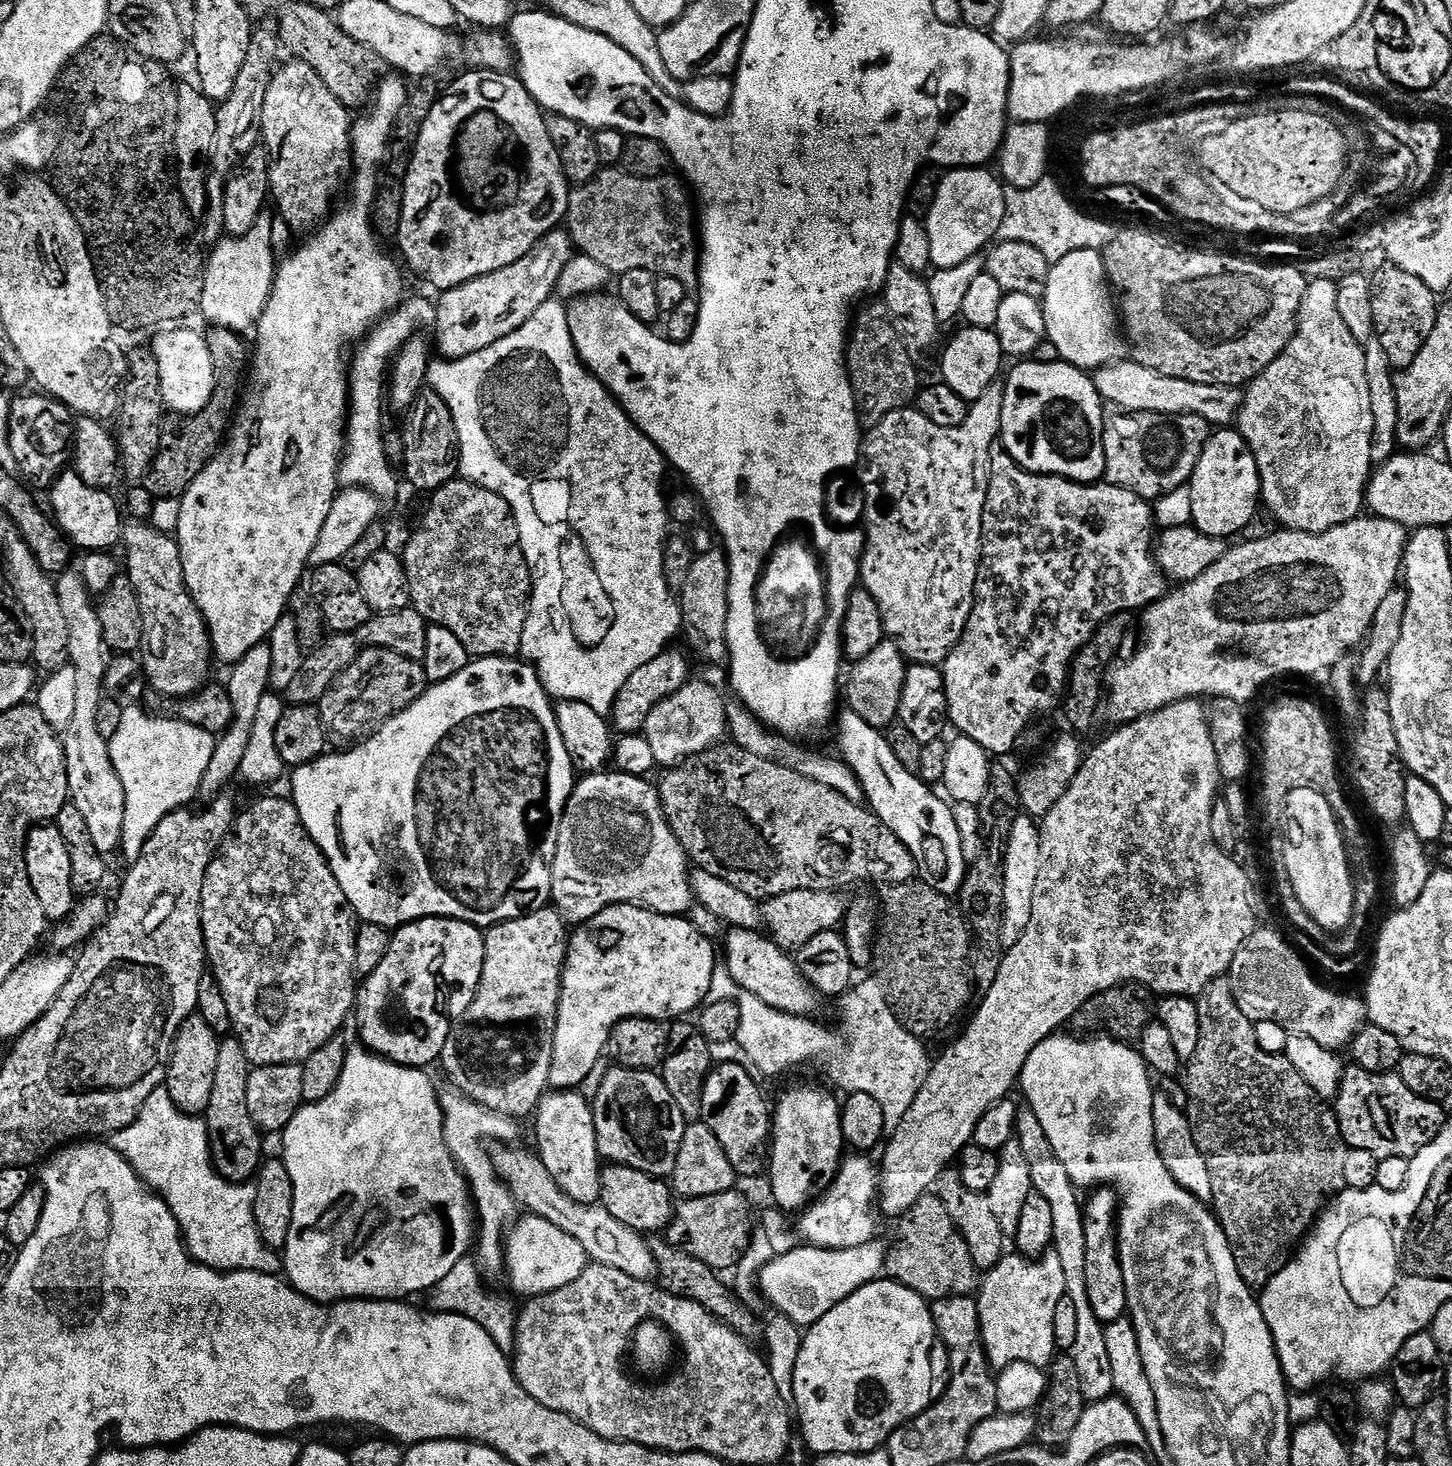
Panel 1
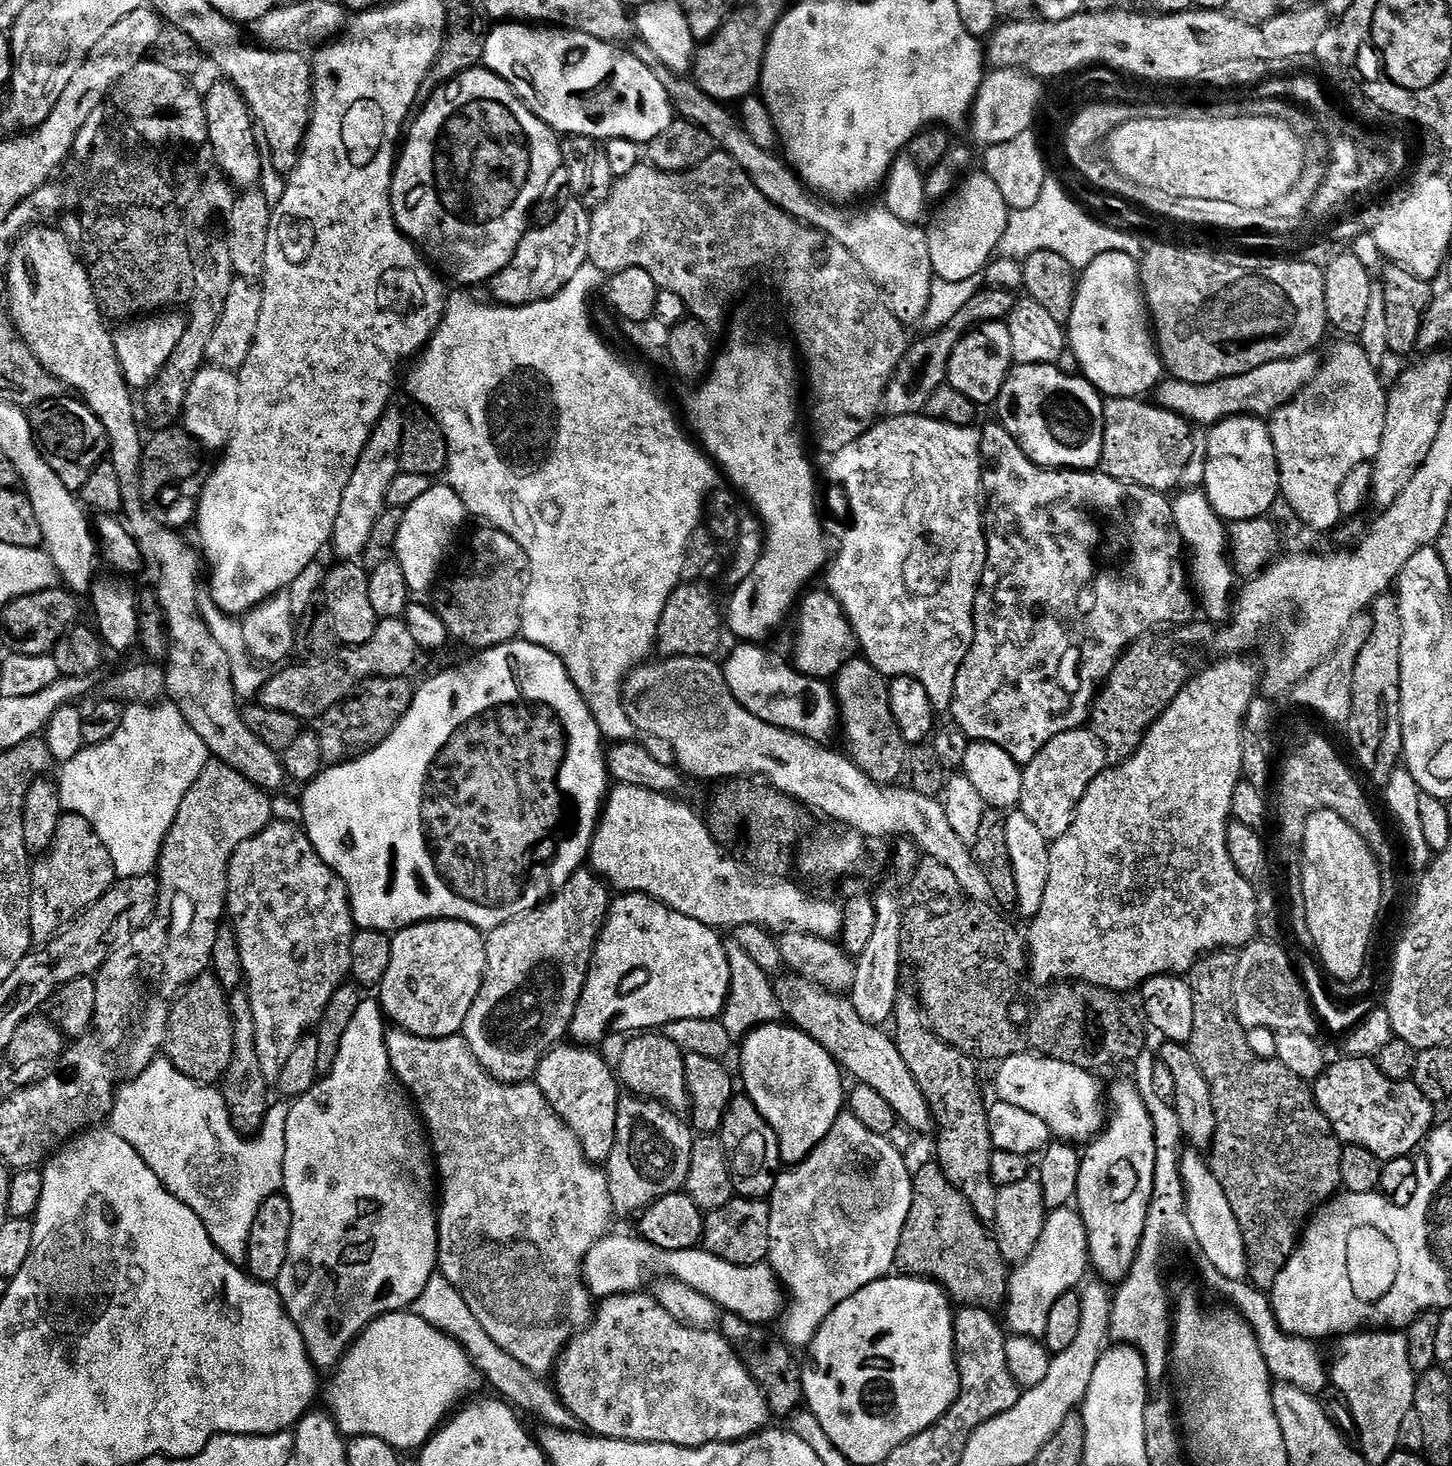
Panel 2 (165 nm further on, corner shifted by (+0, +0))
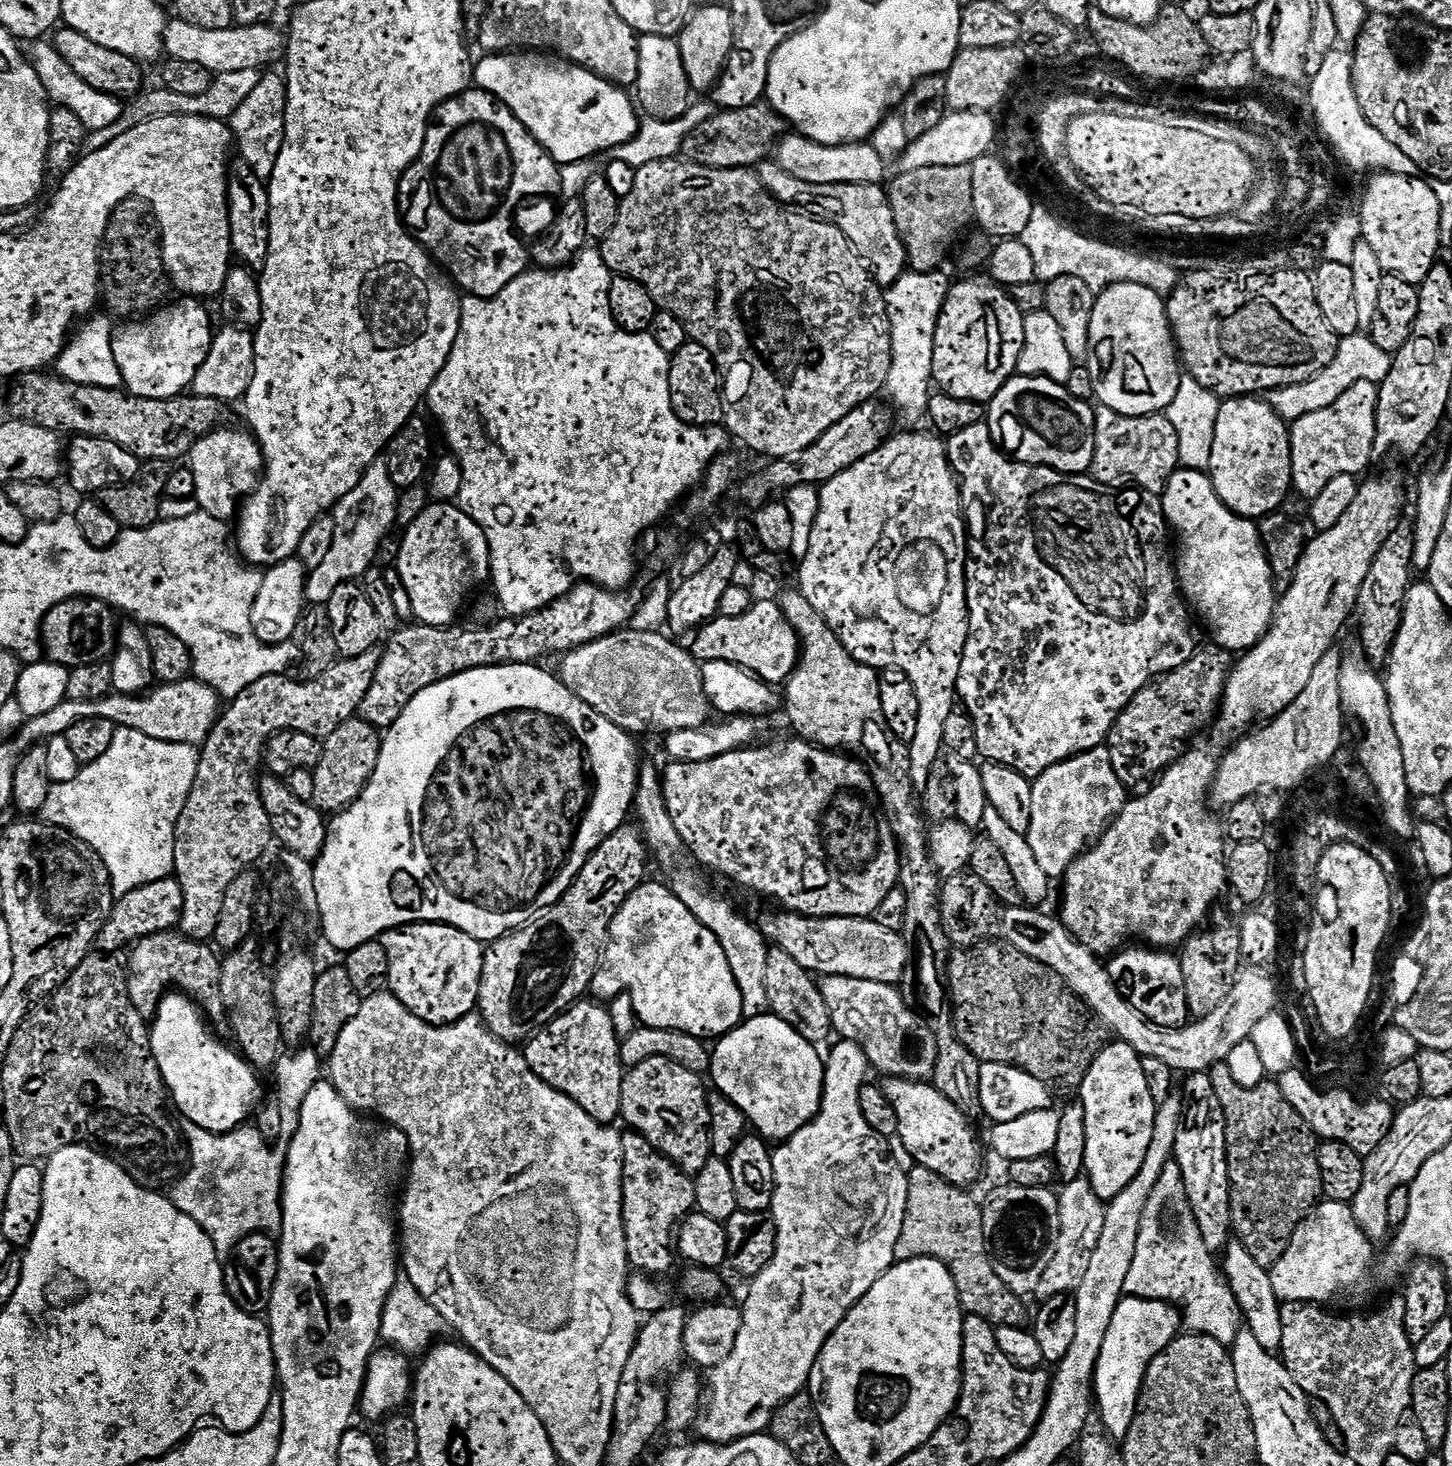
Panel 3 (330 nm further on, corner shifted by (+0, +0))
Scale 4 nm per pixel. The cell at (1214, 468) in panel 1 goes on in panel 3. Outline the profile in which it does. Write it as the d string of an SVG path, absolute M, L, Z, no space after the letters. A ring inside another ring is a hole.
M1255 395L1228 398L1218 410L1218 422L1214 426L1214 454L1210 458L1212 485L1231 512L1249 518L1263 518L1285 507L1284 499L1292 486L1292 451L1290 428L1279 414L1268 405L1267 399Z

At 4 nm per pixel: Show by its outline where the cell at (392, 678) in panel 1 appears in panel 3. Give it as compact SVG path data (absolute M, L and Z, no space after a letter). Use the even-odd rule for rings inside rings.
M353 718L342 722L342 726L338 726L338 730L334 730L334 734L327 736L322 743L322 758L312 773L314 798L311 805L325 814L339 814L366 790L378 766L382 732L368 720Z

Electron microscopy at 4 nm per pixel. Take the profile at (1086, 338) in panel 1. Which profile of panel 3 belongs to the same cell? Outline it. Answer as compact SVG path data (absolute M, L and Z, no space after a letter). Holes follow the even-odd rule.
M1115 284L1102 293L1099 293L1094 306L1094 314L1090 314L1090 342L1088 343L1088 359L1086 361L1090 377L1093 379L1093 390L1095 399L1101 405L1110 410L1114 410L1123 416L1154 416L1163 413L1174 402L1175 394L1178 392L1180 379L1182 377L1182 365L1178 355L1175 340L1172 338L1172 327L1168 324L1168 309L1163 295L1148 289L1141 284Z

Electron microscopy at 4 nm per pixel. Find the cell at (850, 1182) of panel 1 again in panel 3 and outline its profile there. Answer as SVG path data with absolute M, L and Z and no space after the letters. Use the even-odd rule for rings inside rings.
M837 1039L833 1046L832 1053L827 1053L824 1061L824 1093L820 1103L820 1113L811 1120L806 1127L798 1130L786 1141L783 1141L773 1151L772 1161L774 1162L774 1198L770 1215L776 1223L776 1249L774 1258L766 1270L762 1270L757 1276L751 1277L748 1288L748 1297L742 1303L744 1314L744 1325L738 1332L738 1342L734 1342L734 1350L722 1366L711 1369L712 1376L712 1405L703 1409L698 1420L700 1428L699 1439L709 1444L733 1444L736 1440L748 1439L751 1436L758 1436L767 1433L772 1426L774 1414L786 1401L795 1396L801 1395L807 1389L808 1379L812 1376L814 1366L818 1362L818 1354L822 1354L822 1346L834 1334L834 1330L844 1321L846 1314L856 1303L886 1274L886 1270L897 1263L896 1247L898 1246L898 1234L902 1234L902 1218L906 1214L906 1202L908 1201L908 1172L900 1169L900 1164L888 1153L885 1141L874 1130L870 1130L870 1122L862 1118L862 1102L860 1095L866 1081L869 1079L870 1065L867 1054L864 1053L862 1045L844 1039Z

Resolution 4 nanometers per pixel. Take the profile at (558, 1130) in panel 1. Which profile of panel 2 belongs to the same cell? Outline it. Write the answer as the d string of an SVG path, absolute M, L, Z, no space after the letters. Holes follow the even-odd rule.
M564 1042L552 1048L536 1067L534 1082L556 1111L558 1118L578 1138L586 1158L597 1166L607 1165L616 1141L616 1111L622 1099L617 1073L592 1046Z

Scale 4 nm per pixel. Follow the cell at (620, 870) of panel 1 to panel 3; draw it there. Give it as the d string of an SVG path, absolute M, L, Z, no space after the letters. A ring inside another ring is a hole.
M780 915L784 916L772 916L762 924L762 931L769 941L774 940L772 942L775 947L790 954L808 972L821 977L845 976L896 986L901 983L904 972L910 968L910 949L906 946L903 935L894 930L886 930L874 918Z

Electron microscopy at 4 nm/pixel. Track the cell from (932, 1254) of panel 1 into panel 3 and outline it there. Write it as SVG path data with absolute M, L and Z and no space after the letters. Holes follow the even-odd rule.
M919 1166L913 1169L908 1172L908 1201L906 1214L902 1218L902 1234L898 1234L897 1261L930 1258L942 1262L942 1266L950 1270L950 1278L954 1278L961 1309L967 1315L982 1318L994 1326L1025 1327L1030 1320L1030 1312L1024 1309L1025 1301L1016 1296L1014 1290L1010 1290L1010 1286L1006 1286L1006 1282L1002 1282L1002 1278L998 1278L994 1271L996 1262L988 1253L988 1243L984 1237L984 1210L981 1201L976 1201L968 1193L971 1191L965 1190L961 1185L946 1182L946 1178L934 1174L934 1170Z

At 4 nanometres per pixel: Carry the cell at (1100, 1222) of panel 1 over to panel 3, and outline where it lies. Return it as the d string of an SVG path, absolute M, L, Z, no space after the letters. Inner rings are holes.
M1105 1043L1094 1058L1094 1066L1086 1074L1078 1093L1079 1103L1086 1110L1086 1178L1094 1186L1094 1194L1110 1201L1130 1182L1134 1182L1146 1162L1150 1138L1154 1138L1157 1106L1150 1096L1146 1075L1142 1074L1141 1056L1129 1044Z

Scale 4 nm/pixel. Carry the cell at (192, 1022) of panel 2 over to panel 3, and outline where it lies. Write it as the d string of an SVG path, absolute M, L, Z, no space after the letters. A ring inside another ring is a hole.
M173 930L148 936L145 940L139 941L131 952L134 963L145 964L148 967L131 969L128 975L131 1002L138 1008L144 1020L153 1019L156 1009L160 1007L161 1001L167 995L166 988L173 985L176 987L173 989L196 1001L213 1029L220 1030L220 1027L223 1029L227 1025L228 1015L226 1006L222 1002L220 989L222 960L211 943L190 940L179 931Z

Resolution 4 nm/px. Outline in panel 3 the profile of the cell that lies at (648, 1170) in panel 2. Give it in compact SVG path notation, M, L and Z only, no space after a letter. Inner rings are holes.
M628 1130L623 1133L623 1138L624 1229L628 1262L637 1273L660 1278L663 1272L670 1271L675 1266L676 1260L678 1261L677 1253L674 1251L674 1237L677 1235L678 1225L696 1207L696 1181L689 1173L681 1170L674 1161L660 1153L644 1136Z

